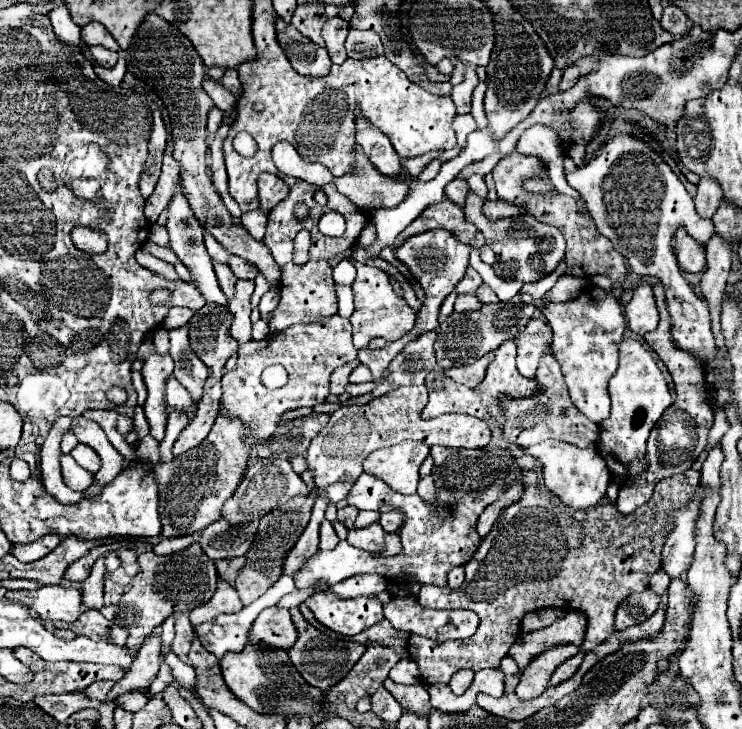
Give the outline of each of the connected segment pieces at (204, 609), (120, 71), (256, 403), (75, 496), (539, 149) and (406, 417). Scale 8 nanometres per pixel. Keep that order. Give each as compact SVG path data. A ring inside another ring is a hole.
M218 582L218 588L214 592L214 596L202 604L196 606L194 610L188 612L188 618L194 626L216 618L216 614L224 614L224 612L238 612L242 608L242 602L238 598L238 592L228 584L228 582Z
M120 56L118 64L116 64L116 70L106 70L102 66L98 66L94 60L92 60L92 66L94 66L94 72L100 80L104 80L108 86L120 86L122 78L124 78L124 72L126 72L126 60L124 56Z
M338 314L324 318L322 322L294 324L280 334L270 334L264 340L250 340L238 348L238 368L226 372L222 378L220 414L240 418L252 432L256 432L256 438L248 438L248 448L252 450L248 460L250 464L256 460L254 450L262 444L262 440L270 438L270 434L280 424L280 414L300 406L322 404L330 394L330 374L338 366L356 360L356 354L358 350L352 344L350 320ZM272 364L280 364L288 374L286 386L276 390L268 390L260 382L260 374Z
M42 482L44 488L62 504L76 504L84 492L72 492L64 482Z
M530 126L516 142L516 152L522 156L538 156L542 160L546 160L546 168L550 174L552 184L556 186L556 190L560 194L572 196L577 201L577 210L579 213L585 213L586 208L581 196L576 190L572 190L566 182L564 182L564 152L560 146L558 136L554 134L554 130L546 128L546 126Z
M400 386L364 406L354 404L336 410L306 452L306 462L308 468L314 470L316 486L326 488L334 482L356 482L362 474L362 462L368 454L404 440L422 440L428 446L442 444L448 448L484 448L490 442L488 424L474 416L444 414L434 420L422 420L420 414L426 402L426 386Z

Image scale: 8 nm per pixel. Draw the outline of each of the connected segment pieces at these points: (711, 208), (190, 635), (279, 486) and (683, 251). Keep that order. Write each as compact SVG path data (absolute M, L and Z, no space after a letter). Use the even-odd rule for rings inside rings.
M700 180L694 202L696 202L696 212L700 212L700 218L712 218L722 202L720 186L714 186L712 180Z
M176 614L174 616L176 620L176 638L172 640L172 652L184 660L186 664L192 666L192 662L188 660L188 650L194 642L194 630L192 630L192 624L186 620L186 614Z
M258 460L254 466L248 468L248 474L244 476L244 482L240 482L236 494L224 504L224 518L236 524L248 522L252 518L262 518L264 514L280 508L284 502L298 494L308 494L308 488L304 486L302 478L292 470L288 460Z
M682 228L676 230L674 242L672 242L674 254L678 258L678 266L684 272L702 272L706 266L706 252L700 248L698 242L694 242Z

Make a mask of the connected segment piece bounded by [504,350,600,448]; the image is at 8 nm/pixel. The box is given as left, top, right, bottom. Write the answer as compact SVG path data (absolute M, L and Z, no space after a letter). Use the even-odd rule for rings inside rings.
M552 350L544 352L538 366L538 374L534 378L538 384L542 384L542 390L538 396L532 398L522 398L522 400L504 400L504 416L506 416L506 426L504 426L504 438L518 444L518 446L532 446L542 440L554 438L562 442L572 442L574 446L580 448L594 448L598 442L598 426L594 422L588 422L580 410L570 400L570 394L564 386L564 376L560 372L560 364L556 362Z

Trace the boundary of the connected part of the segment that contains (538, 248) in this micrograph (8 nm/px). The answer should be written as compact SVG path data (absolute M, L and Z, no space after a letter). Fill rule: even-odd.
M468 192L466 202L464 202L464 218L474 224L486 238L486 244L496 252L496 258L500 264L494 264L496 272L500 278L516 278L522 282L536 282L544 276L548 276L558 262L564 258L564 236L550 224L538 222L530 214L520 214L516 218L502 218L502 220L488 220L482 211L483 200L476 194ZM506 262L516 262L516 264L506 264Z

